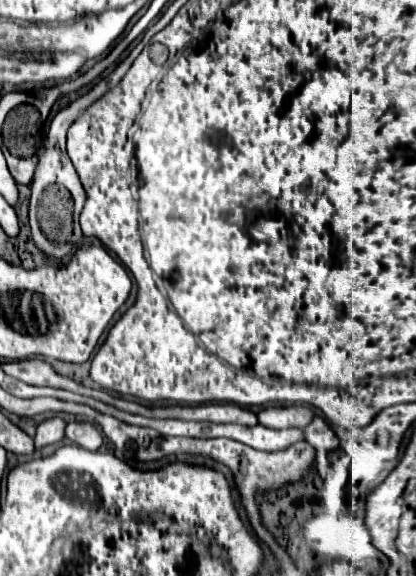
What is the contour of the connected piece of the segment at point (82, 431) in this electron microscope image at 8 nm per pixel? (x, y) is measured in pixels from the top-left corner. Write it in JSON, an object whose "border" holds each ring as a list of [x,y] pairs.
{"border":[[[82,421],[68,423],[66,437],[72,443],[76,443],[76,445],[88,449],[88,451],[96,451],[102,445],[102,439],[104,439],[102,431],[94,423],[82,423]]]}

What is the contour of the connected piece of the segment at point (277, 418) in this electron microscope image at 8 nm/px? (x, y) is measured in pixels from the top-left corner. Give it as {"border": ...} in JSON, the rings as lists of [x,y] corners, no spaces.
{"border":[[[290,405],[290,407],[268,407],[258,413],[258,419],[264,427],[270,427],[274,431],[296,427],[303,429],[314,419],[314,411],[306,405]]]}

